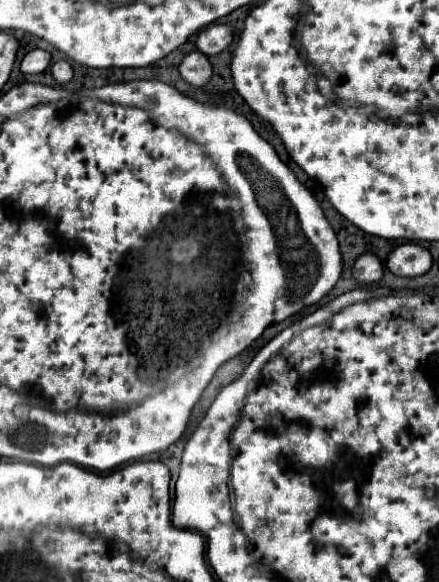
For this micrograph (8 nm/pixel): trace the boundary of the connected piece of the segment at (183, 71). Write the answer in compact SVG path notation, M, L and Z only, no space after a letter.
M190 53L182 59L180 67L178 67L180 75L194 87L202 87L208 83L210 75L212 75L212 67L208 63L208 57L202 53Z

